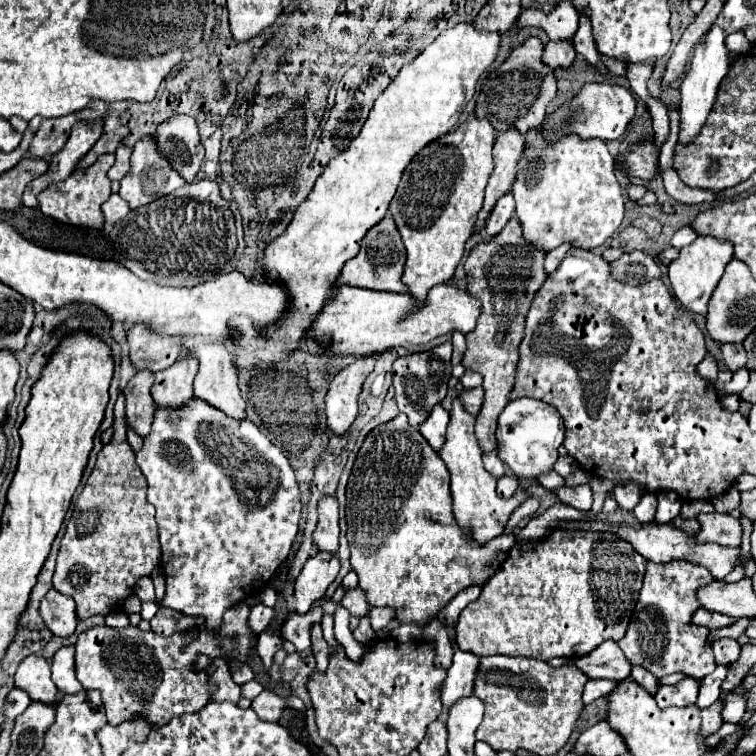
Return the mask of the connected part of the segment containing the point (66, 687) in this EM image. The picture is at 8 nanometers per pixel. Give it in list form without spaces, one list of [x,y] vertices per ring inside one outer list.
[[[74,646],[60,648],[52,658],[52,680],[62,694],[82,692],[82,684],[76,678],[74,670]]]

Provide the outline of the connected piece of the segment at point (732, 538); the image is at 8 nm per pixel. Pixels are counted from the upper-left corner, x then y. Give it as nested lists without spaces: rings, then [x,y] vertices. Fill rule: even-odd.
[[[698,514],[702,524],[698,532],[700,542],[718,542],[722,546],[740,546],[742,542],[742,522],[730,514]]]

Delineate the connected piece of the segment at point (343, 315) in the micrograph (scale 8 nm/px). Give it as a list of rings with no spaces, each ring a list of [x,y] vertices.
[[[452,282],[446,284],[438,284],[428,292],[428,304],[424,308],[420,308],[414,314],[408,314],[406,318],[402,318],[402,314],[406,314],[412,306],[410,294],[394,294],[394,292],[374,292],[374,290],[366,290],[366,288],[352,288],[352,286],[340,286],[336,288],[332,300],[328,300],[324,304],[324,308],[318,312],[316,322],[312,324],[312,338],[316,342],[316,338],[320,336],[332,336],[332,346],[328,350],[322,350],[322,354],[326,356],[370,356],[374,352],[386,352],[390,348],[410,348],[416,344],[426,344],[438,336],[446,336],[452,334],[456,330],[460,330],[462,334],[468,334],[470,330],[474,330],[476,320],[480,316],[480,306],[478,300],[468,294],[466,290],[458,290],[458,286],[454,286]]]

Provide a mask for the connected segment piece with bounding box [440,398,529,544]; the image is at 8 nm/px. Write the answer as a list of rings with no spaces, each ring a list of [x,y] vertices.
[[[454,400],[454,406],[450,410],[450,426],[448,426],[448,438],[444,448],[440,450],[440,458],[446,462],[448,472],[452,476],[450,488],[454,498],[454,518],[460,524],[460,528],[466,534],[472,534],[472,538],[478,544],[486,544],[488,540],[500,536],[504,528],[508,526],[508,520],[512,512],[529,498],[525,489],[518,488],[515,496],[504,500],[496,494],[496,478],[484,468],[482,464],[482,450],[474,436],[474,416],[470,416],[460,400]]]

